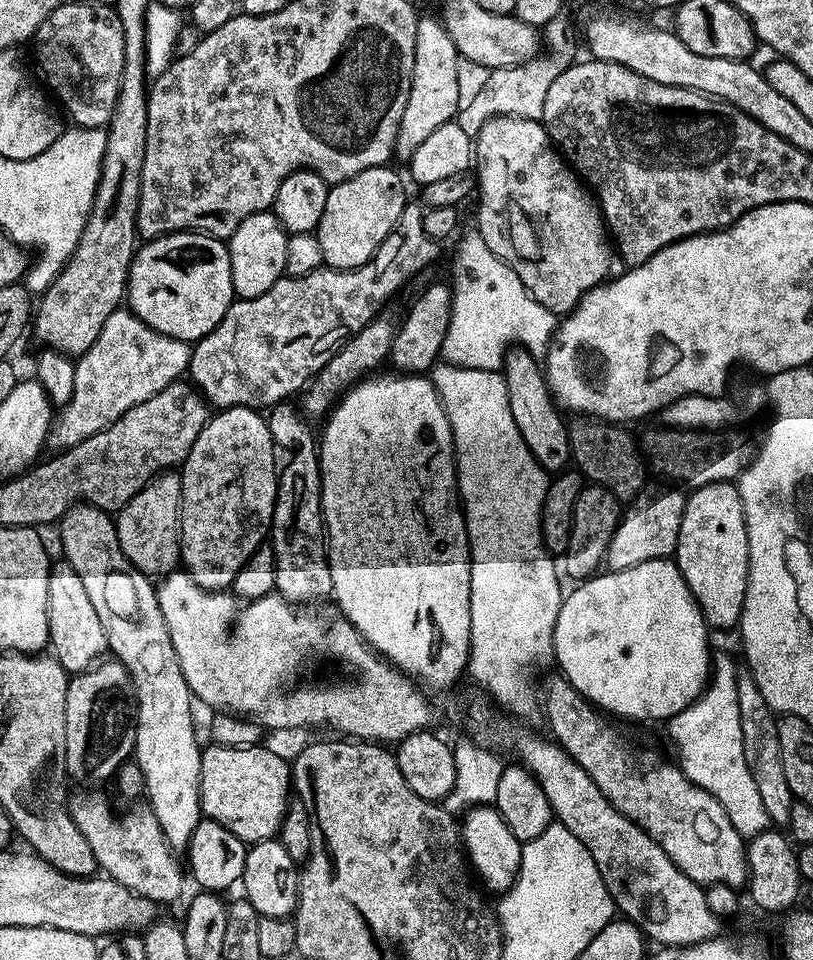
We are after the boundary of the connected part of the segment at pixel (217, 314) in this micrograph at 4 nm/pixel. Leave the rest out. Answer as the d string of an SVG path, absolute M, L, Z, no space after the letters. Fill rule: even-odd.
M206 232L156 236L137 247L128 267L127 307L146 326L170 338L195 342L210 334L222 322L235 296L227 243Z

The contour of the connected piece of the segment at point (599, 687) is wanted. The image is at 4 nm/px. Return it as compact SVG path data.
M671 559L651 560L650 562L642 562L642 566L634 566L621 572L604 570L583 582L577 583L575 587L576 589L572 593L569 591L565 595L562 606L558 610L558 622L554 626L552 650L554 660L560 663L559 671L572 683L574 690L578 690L589 704L609 717L621 716L624 720L661 720L661 722L667 722L682 710L689 708L703 694L710 675L710 651L708 652L710 628L705 621L704 613L696 605L696 599L692 596L692 591L682 578L675 562Z

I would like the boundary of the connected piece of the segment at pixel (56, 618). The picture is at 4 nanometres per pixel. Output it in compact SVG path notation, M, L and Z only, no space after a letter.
M67 562L53 563L48 570L46 582L46 618L48 619L48 648L51 656L61 664L69 674L85 672L108 652L106 634L98 614L94 614L94 605L82 587L82 578L74 574Z

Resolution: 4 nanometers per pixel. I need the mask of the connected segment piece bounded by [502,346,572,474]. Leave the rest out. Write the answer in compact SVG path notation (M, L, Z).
M509 347L504 356L502 375L508 387L510 414L514 414L514 422L518 426L518 434L522 434L522 442L526 442L545 472L559 474L565 471L569 467L572 454L572 445L568 442L569 425L564 424L560 417L561 409L552 399L552 391L548 389L541 361L525 348Z

